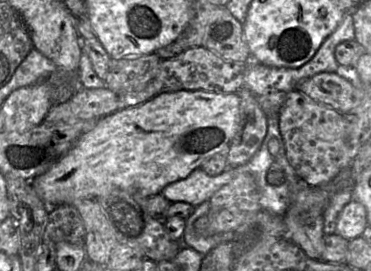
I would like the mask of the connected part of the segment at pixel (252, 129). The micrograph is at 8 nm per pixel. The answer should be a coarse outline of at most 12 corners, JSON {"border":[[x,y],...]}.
{"border":[[242,86],[240,124],[228,167],[248,163],[267,134],[267,115]]}

